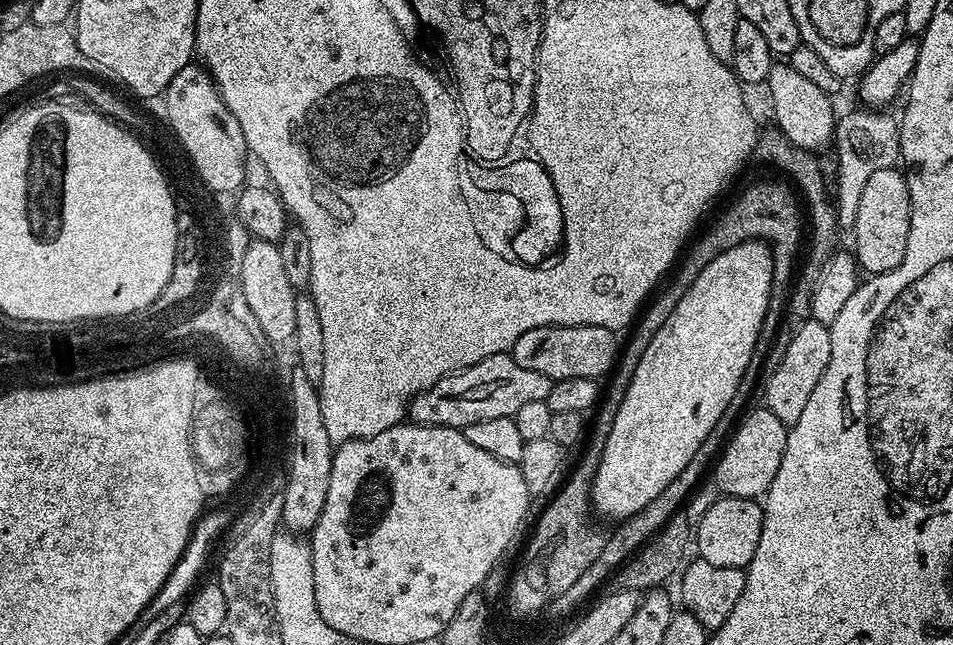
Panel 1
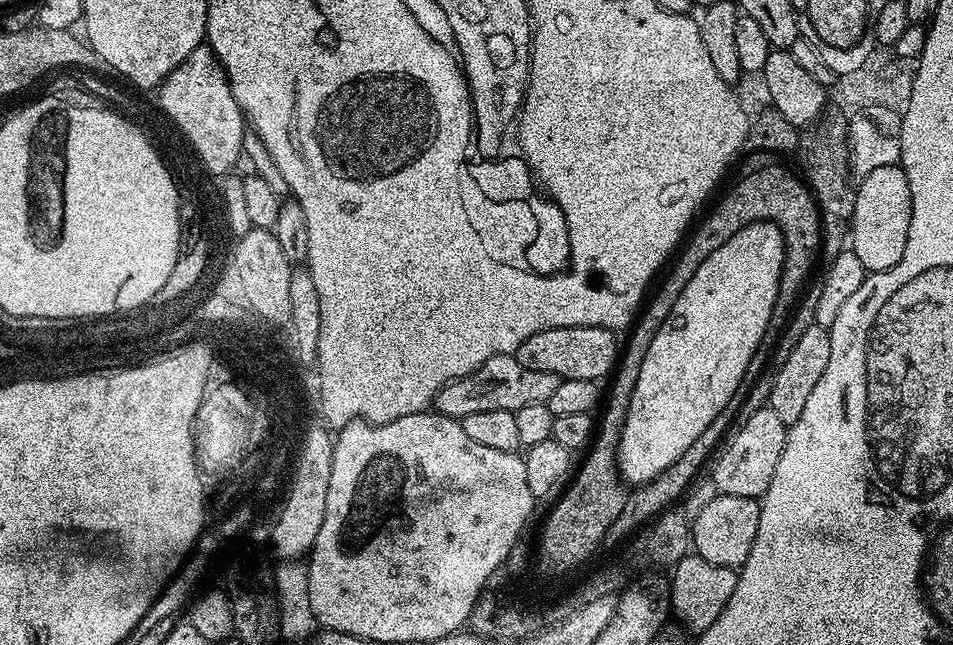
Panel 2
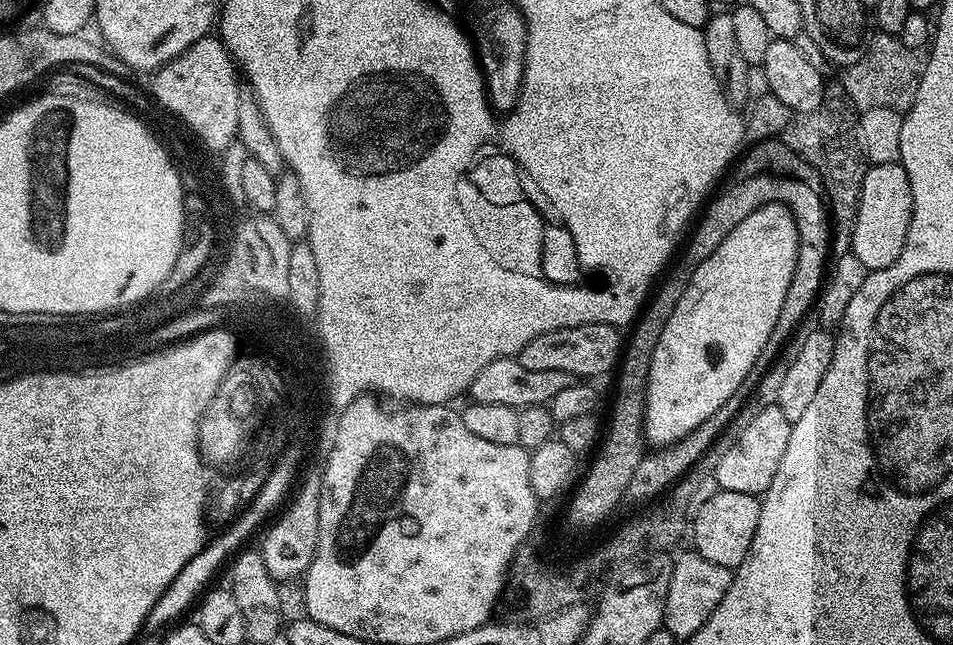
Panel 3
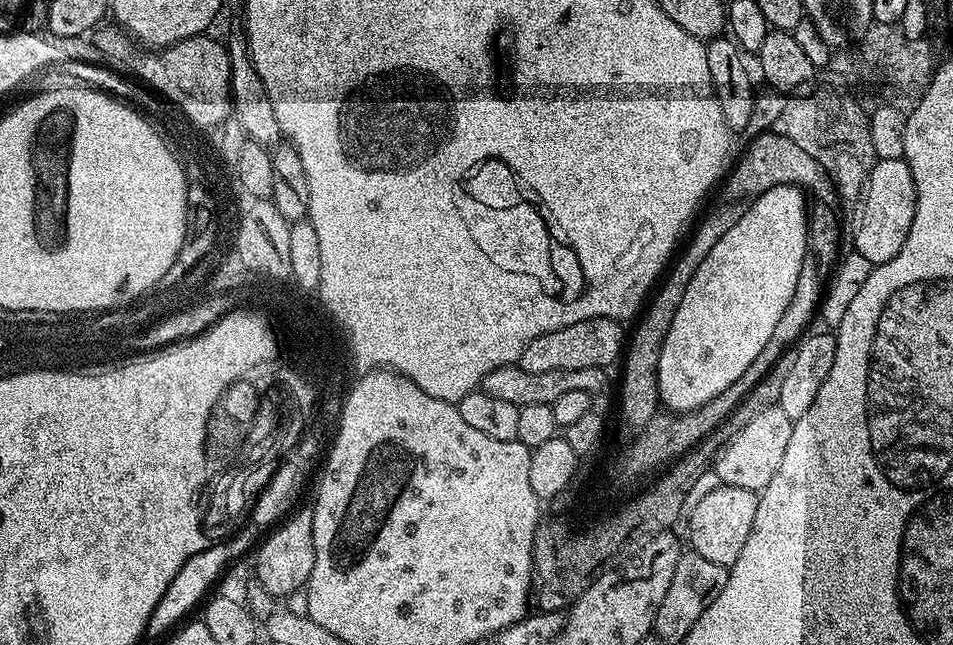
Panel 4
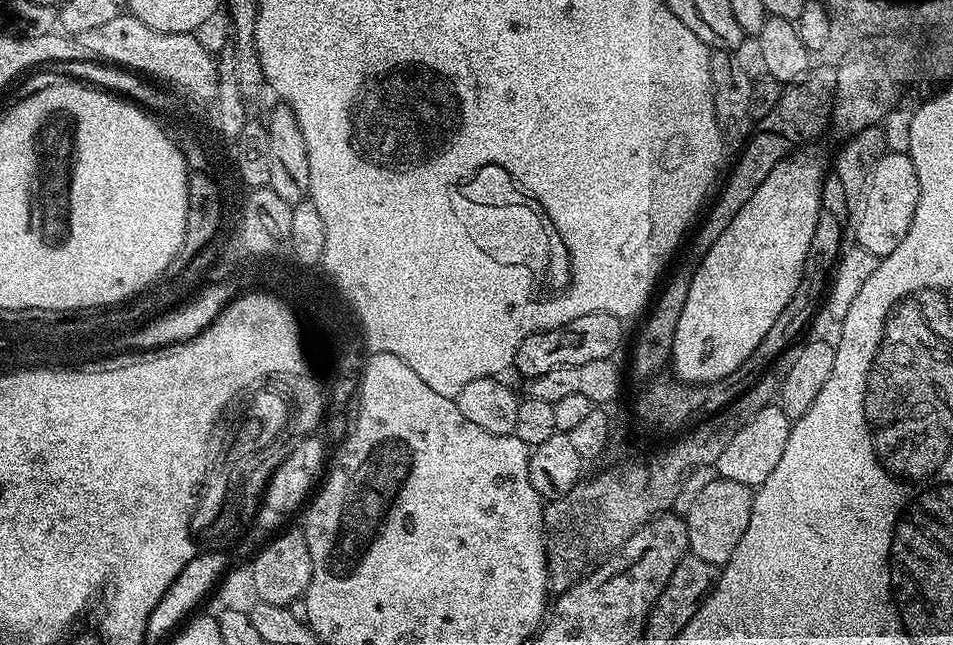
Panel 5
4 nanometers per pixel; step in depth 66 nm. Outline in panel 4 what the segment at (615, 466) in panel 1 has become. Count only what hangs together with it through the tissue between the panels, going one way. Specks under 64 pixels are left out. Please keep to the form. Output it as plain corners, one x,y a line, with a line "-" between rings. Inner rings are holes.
799,184
770,186
751,201
738,222
718,238
702,264
694,270
658,358
659,403
668,407
665,409
669,413
694,412
718,398
718,394
742,378
750,362
754,362
766,342
770,342
775,324
782,318
786,306
790,306
790,298
794,298
794,286
798,286
798,274
802,274
802,258
806,258
810,204
804,198
805,189

